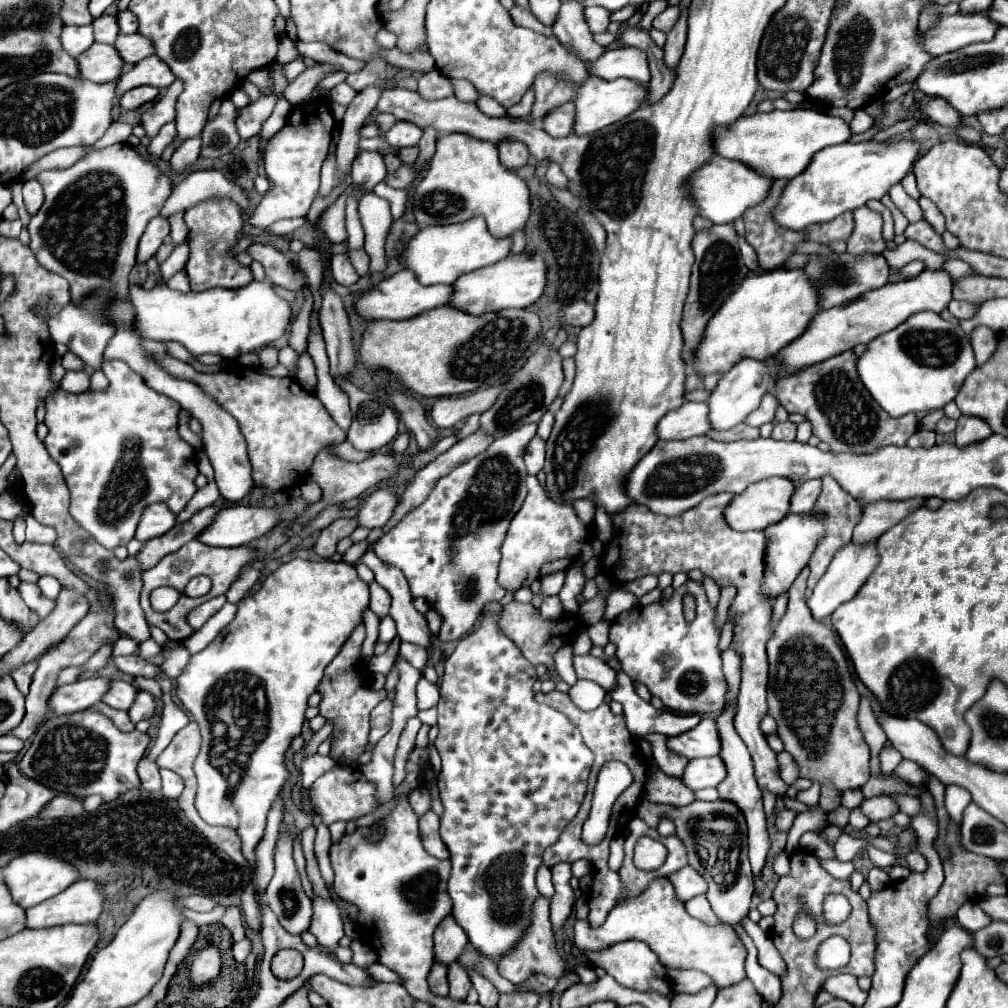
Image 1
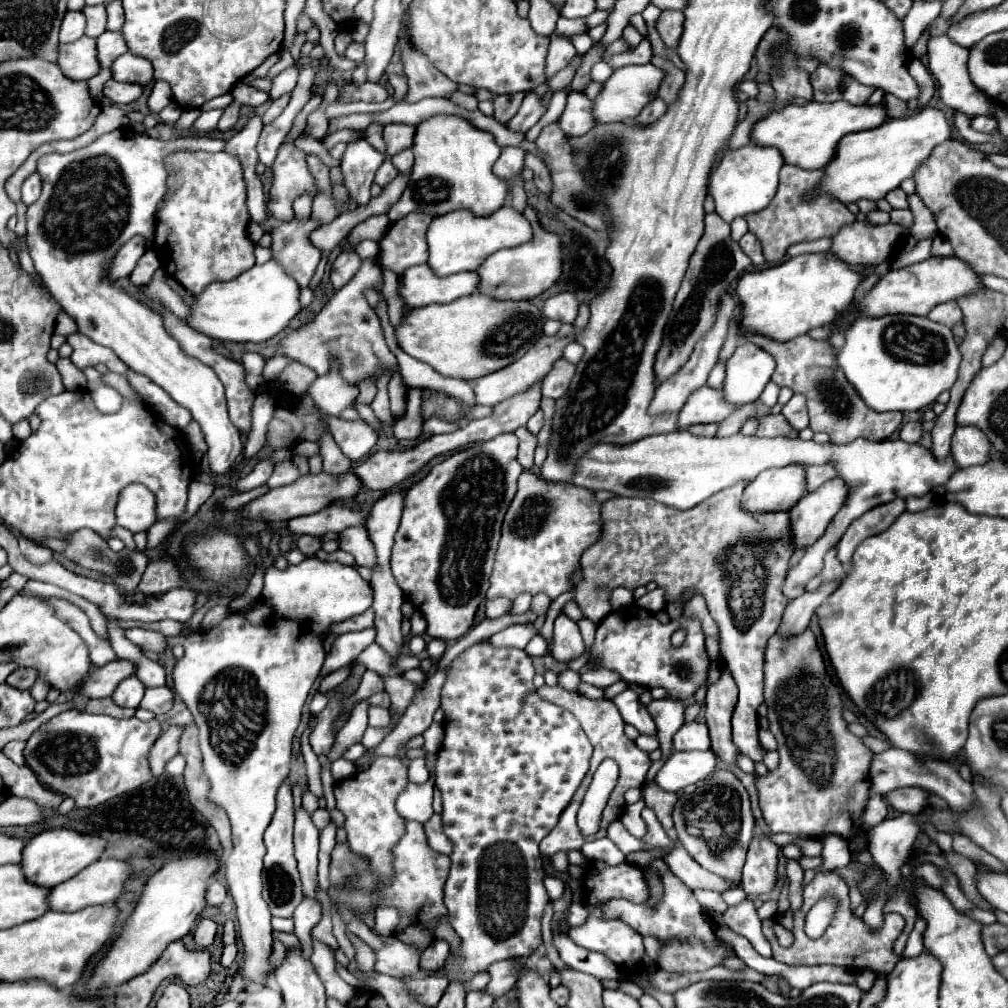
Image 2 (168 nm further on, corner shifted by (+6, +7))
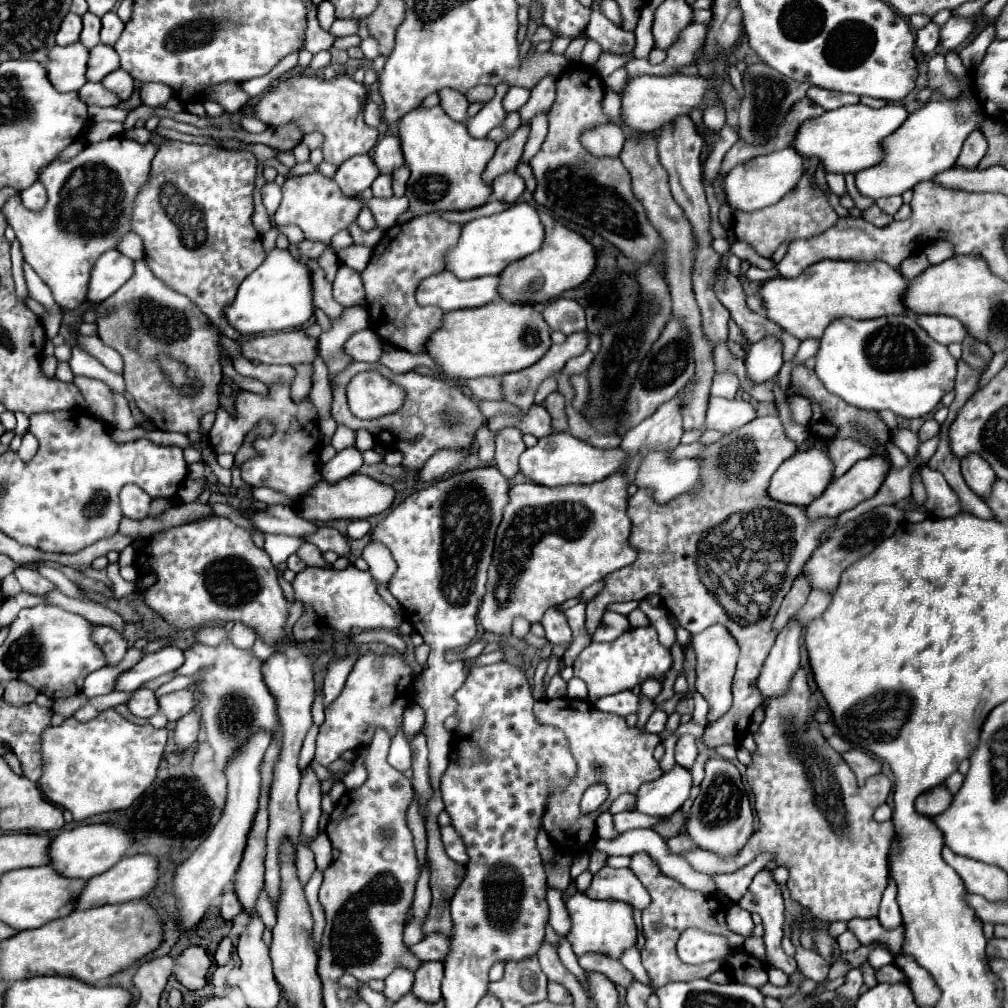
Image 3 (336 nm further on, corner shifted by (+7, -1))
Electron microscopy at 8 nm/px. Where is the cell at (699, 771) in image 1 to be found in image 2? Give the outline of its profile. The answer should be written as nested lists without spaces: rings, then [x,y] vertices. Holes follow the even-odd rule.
[[[673,752],[667,764],[657,772],[655,784],[665,792],[681,792],[689,784],[705,780],[715,770],[715,754],[707,752]]]

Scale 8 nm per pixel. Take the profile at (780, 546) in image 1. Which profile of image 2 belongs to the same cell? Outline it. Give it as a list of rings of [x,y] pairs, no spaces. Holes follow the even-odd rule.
[[[841,478],[825,482],[819,490],[805,494],[791,508],[791,526],[793,526],[793,544],[795,548],[811,546],[827,528],[831,518],[845,504],[847,486]]]

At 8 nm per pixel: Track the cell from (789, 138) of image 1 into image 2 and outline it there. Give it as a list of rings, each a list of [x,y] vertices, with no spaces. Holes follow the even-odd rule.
[[[845,100],[839,102],[807,102],[803,106],[787,106],[781,112],[773,112],[761,122],[757,122],[751,130],[751,140],[755,144],[777,146],[785,158],[785,164],[801,166],[805,170],[825,168],[837,152],[837,144],[845,134],[861,132],[869,128],[877,128],[887,120],[887,108],[883,104],[869,106],[869,104],[849,104]]]

